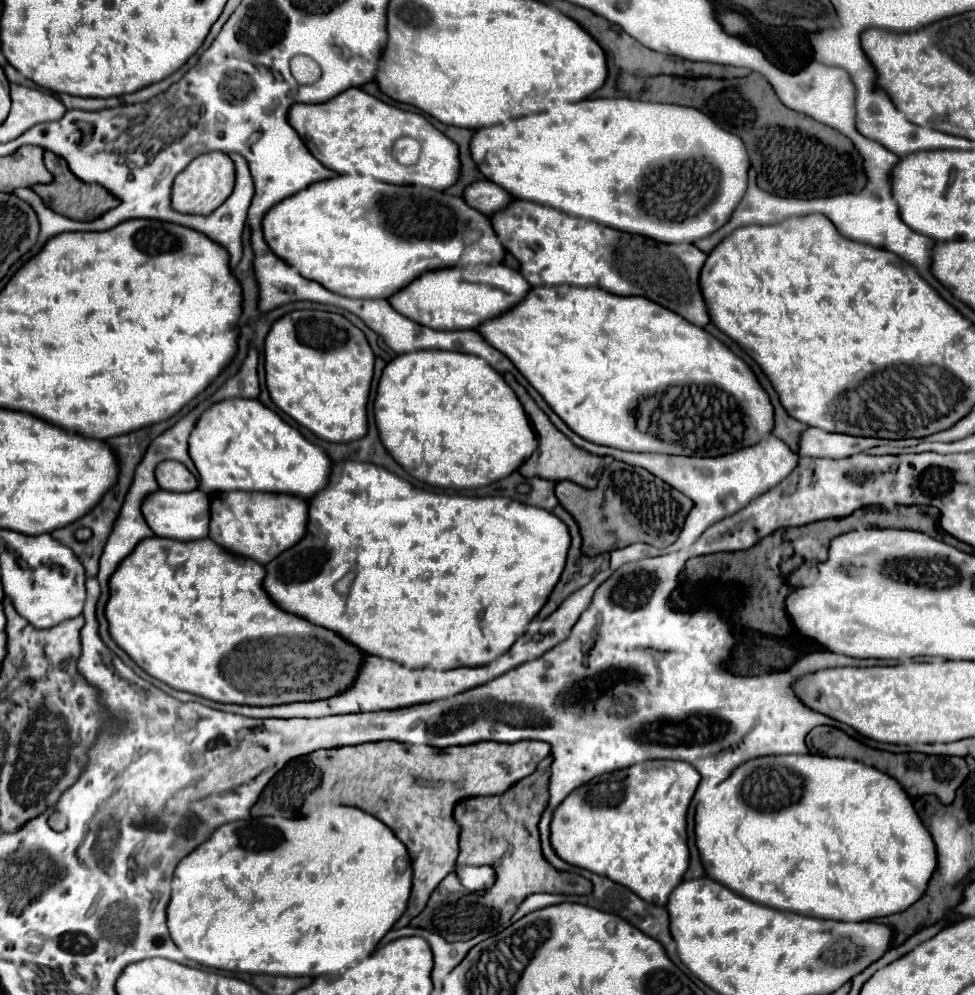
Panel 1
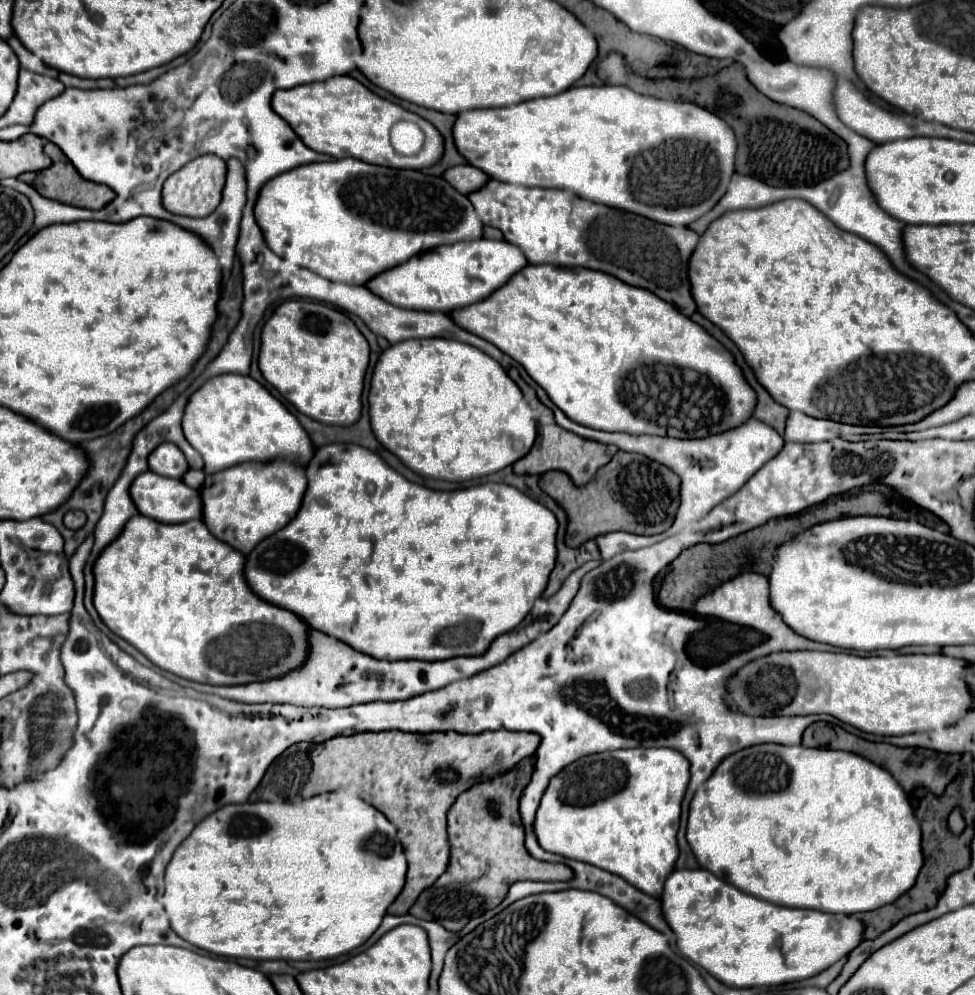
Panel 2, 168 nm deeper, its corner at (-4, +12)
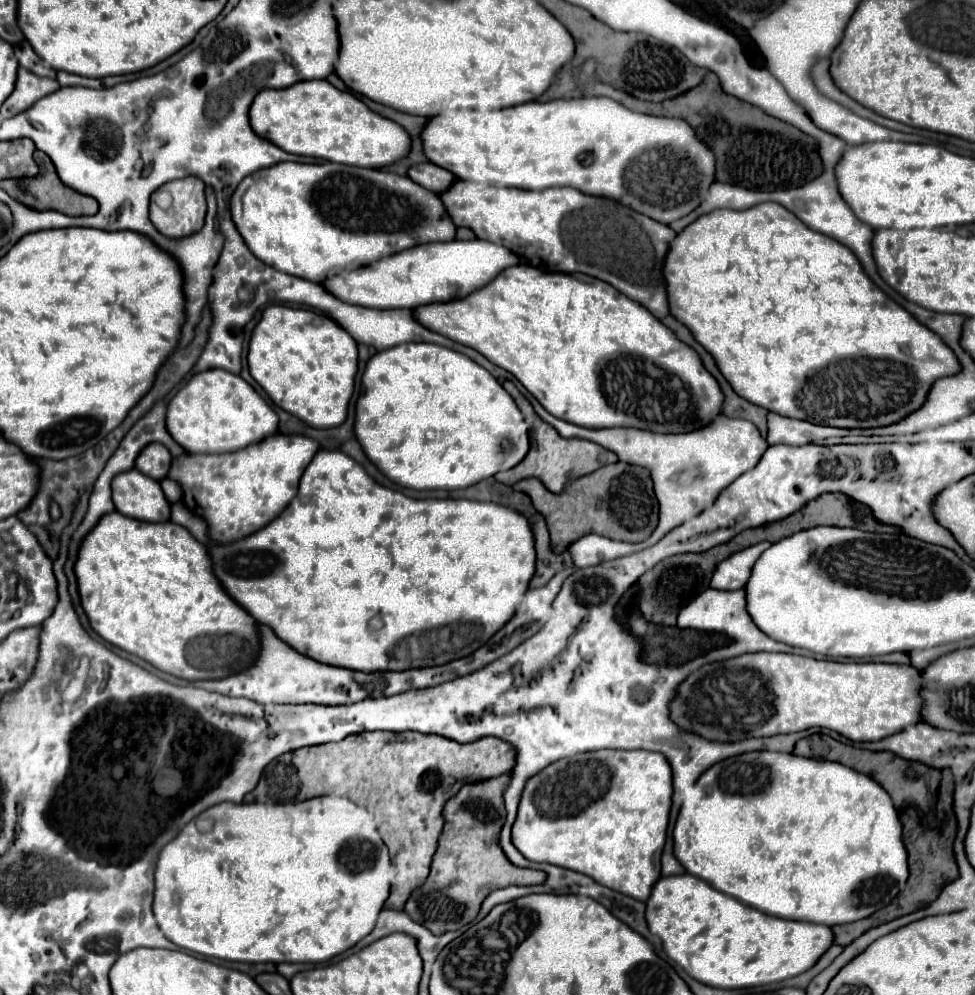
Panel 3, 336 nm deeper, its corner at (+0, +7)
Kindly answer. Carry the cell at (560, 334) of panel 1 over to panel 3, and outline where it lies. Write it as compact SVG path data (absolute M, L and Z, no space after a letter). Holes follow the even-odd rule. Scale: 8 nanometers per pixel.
M516 265L516 267L510 267L508 271L500 271L500 275L496 275L494 283L488 283L488 287L480 287L480 291L474 291L472 295L468 295L468 299L456 299L456 303L430 303L428 307L416 307L416 311L412 311L412 315L416 315L416 321L424 323L424 327L432 327L436 333L440 333L456 343L476 349L490 363L512 373L540 401L540 405L548 413L552 413L554 417L564 419L568 423L580 425L580 427L590 427L590 429L638 427L638 429L648 429L648 431L658 431L658 433L686 433L686 431L708 425L714 419L714 415L720 413L720 407L722 407L722 391L720 391L718 383L704 369L700 357L696 355L696 351L692 347L678 341L676 335L666 325L662 325L658 319L654 319L652 313L648 313L644 307L640 307L640 303L632 303L632 299L620 295L612 285L608 285L600 279L592 279L588 275L542 273L540 269L530 267L530 265Z

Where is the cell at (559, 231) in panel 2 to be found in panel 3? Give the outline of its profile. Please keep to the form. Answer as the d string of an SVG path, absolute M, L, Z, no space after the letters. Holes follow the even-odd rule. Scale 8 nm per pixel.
M456 179L440 193L440 201L456 227L470 227L478 239L508 247L518 257L526 257L532 267L596 277L646 307L656 319L668 315L662 265L668 241L676 237L668 225L614 199L586 195L574 187L526 191Z

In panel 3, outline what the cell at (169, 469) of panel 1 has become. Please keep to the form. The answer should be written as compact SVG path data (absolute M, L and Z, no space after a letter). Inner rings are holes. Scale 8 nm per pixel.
M150 443L150 445L138 455L134 467L136 467L140 473L144 473L144 475L148 475L148 477L152 477L152 479L156 479L156 481L160 481L160 479L164 479L164 477L168 475L170 461L172 461L172 455L168 453L168 449L166 449L164 445L160 445L160 443Z

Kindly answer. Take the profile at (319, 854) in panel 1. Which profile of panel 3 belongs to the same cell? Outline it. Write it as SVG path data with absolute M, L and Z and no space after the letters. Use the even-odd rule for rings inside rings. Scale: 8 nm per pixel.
M324 795L298 803L282 803L282 805L268 805L268 803L238 805L238 803L224 801L202 811L198 817L188 821L184 829L178 833L178 837L172 839L160 851L154 871L154 885L156 885L154 917L162 933L174 945L200 955L228 959L228 961L246 961L246 963L320 963L348 951L374 929L378 913L390 895L390 871L392 865L388 857L388 847L378 835L372 815L366 809L352 803L348 797Z

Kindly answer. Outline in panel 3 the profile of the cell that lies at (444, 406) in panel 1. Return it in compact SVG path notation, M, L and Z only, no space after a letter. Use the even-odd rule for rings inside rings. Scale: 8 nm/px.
M402 343L402 345L390 347L386 351L376 353L374 357L370 357L370 361L366 363L364 375L362 375L362 391L356 401L354 435L356 435L358 443L362 445L362 451L366 453L366 457L390 481L394 481L402 487L408 487L408 489L418 489L418 491L422 491L422 489L464 489L464 487L476 485L478 481L488 479L488 477L496 475L498 471L516 467L528 453L528 425L526 425L520 409L516 407L514 399L504 391L504 387L484 367L480 367L466 355L456 353L452 349L444 349L440 345L432 345L432 343Z

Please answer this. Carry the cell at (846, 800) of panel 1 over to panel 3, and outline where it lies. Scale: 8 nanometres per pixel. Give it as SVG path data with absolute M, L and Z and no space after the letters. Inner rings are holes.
M754 751L712 765L696 781L694 791L684 799L680 809L680 819L676 819L672 835L674 835L674 855L682 863L686 873L704 879L708 885L716 887L718 891L724 891L726 895L732 895L734 899L740 899L742 903L756 907L758 911L788 920L808 921L808 923L812 921L828 927L860 921L864 917L870 917L874 911L886 907L904 889L908 879L908 853L902 843L902 823L898 819L898 811L894 809L890 795L874 779L846 765L806 759L792 753Z

